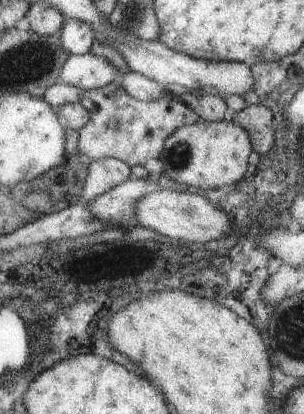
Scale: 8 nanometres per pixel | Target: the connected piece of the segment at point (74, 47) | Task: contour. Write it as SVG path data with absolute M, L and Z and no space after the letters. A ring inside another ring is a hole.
M71 19L63 24L59 32L62 47L71 54L88 53L94 45L95 29L85 21Z

